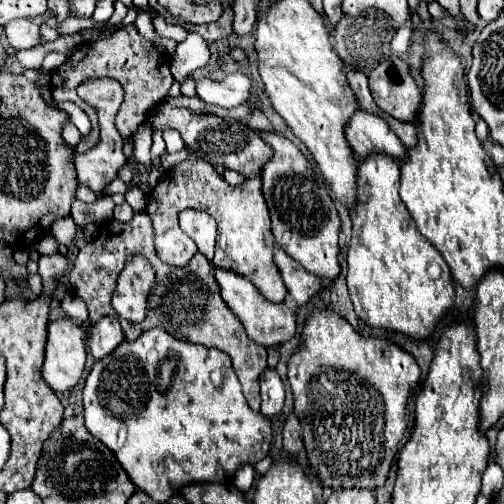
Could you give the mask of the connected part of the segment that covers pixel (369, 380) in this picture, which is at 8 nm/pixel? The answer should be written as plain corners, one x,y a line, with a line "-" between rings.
312,311
306,319
300,345
288,361
288,383
294,393
294,413
302,425
304,449
310,467
318,471
328,489
376,489
382,487
398,445
406,433
406,405
420,381
420,367
412,355
388,339
362,337
334,311

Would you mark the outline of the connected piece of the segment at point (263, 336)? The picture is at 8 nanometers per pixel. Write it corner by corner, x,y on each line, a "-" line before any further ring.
214,269
214,273
216,273
216,281
220,281
224,301
240,317
248,337
254,343
258,343
262,347
278,347
278,345
282,345
282,343
286,343
286,341
290,341
294,337
294,333
296,333
296,317
284,303
272,303
272,301
264,299
250,279
238,275
234,271

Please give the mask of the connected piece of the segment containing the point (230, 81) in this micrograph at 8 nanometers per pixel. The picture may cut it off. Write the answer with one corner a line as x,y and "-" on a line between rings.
232,73
222,81
216,81
212,77
204,77
196,83
196,93
206,103
220,105
224,109
232,109
232,107
238,107
250,99
252,81
244,73

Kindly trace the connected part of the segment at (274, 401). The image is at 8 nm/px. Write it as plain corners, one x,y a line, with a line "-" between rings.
266,369
260,379
260,393
262,393
262,407
260,415
266,419
276,417
284,405
284,385
274,369

